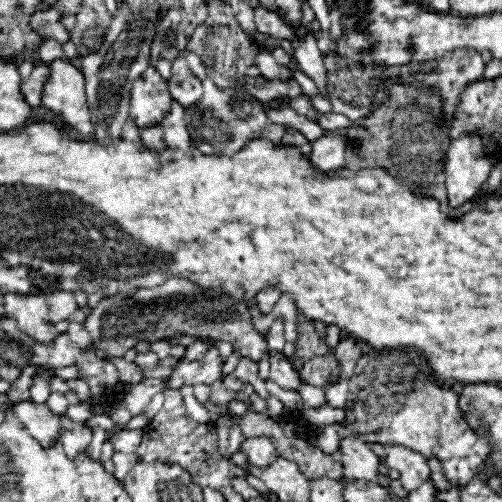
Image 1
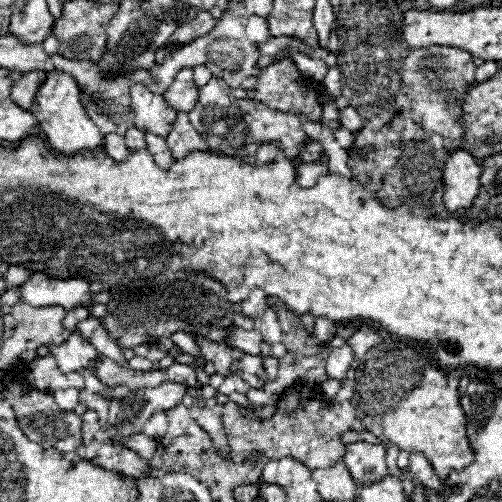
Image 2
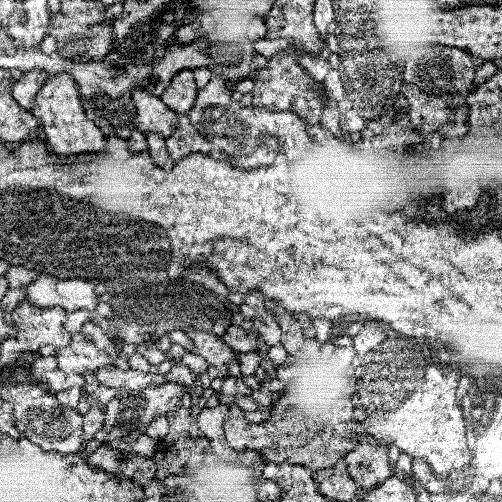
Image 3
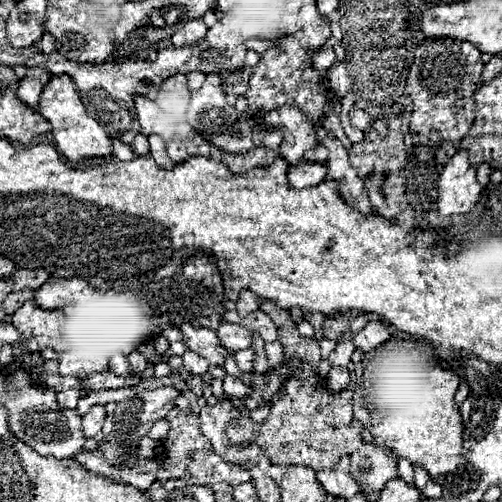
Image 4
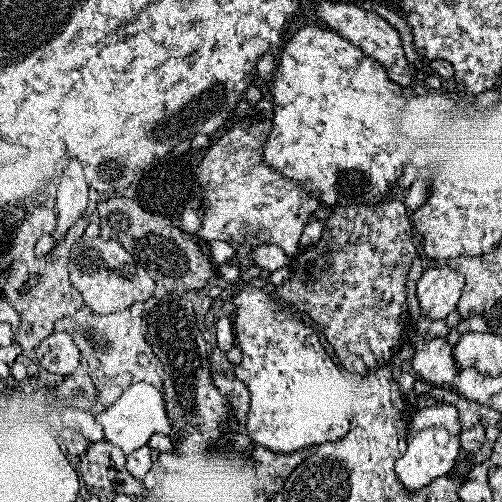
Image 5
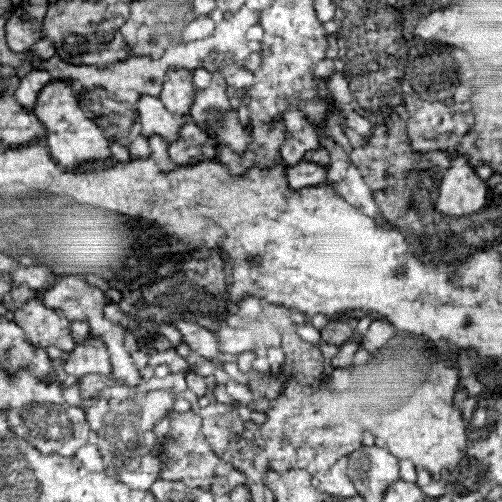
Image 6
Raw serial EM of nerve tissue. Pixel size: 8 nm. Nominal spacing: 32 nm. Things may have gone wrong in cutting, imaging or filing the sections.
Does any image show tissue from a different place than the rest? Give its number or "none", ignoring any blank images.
5

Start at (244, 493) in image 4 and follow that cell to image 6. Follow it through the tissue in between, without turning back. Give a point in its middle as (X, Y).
(241, 497)

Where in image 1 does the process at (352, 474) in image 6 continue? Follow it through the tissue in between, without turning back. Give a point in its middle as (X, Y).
(360, 462)

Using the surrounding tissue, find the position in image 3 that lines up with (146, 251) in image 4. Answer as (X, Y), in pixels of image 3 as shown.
(144, 253)

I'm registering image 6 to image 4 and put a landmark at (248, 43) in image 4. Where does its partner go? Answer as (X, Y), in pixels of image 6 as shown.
(253, 45)

